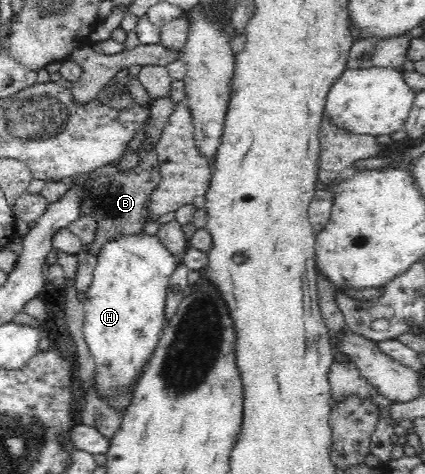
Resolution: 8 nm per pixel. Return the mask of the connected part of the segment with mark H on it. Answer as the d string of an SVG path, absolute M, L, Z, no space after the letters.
M142 233L117 236L103 244L98 252L93 280L86 291L86 299L82 301L85 315L82 330L96 364L92 386L100 400L116 385L130 384L158 346L166 325L164 310L169 279L177 270L179 261L180 258L161 242L158 235Z

